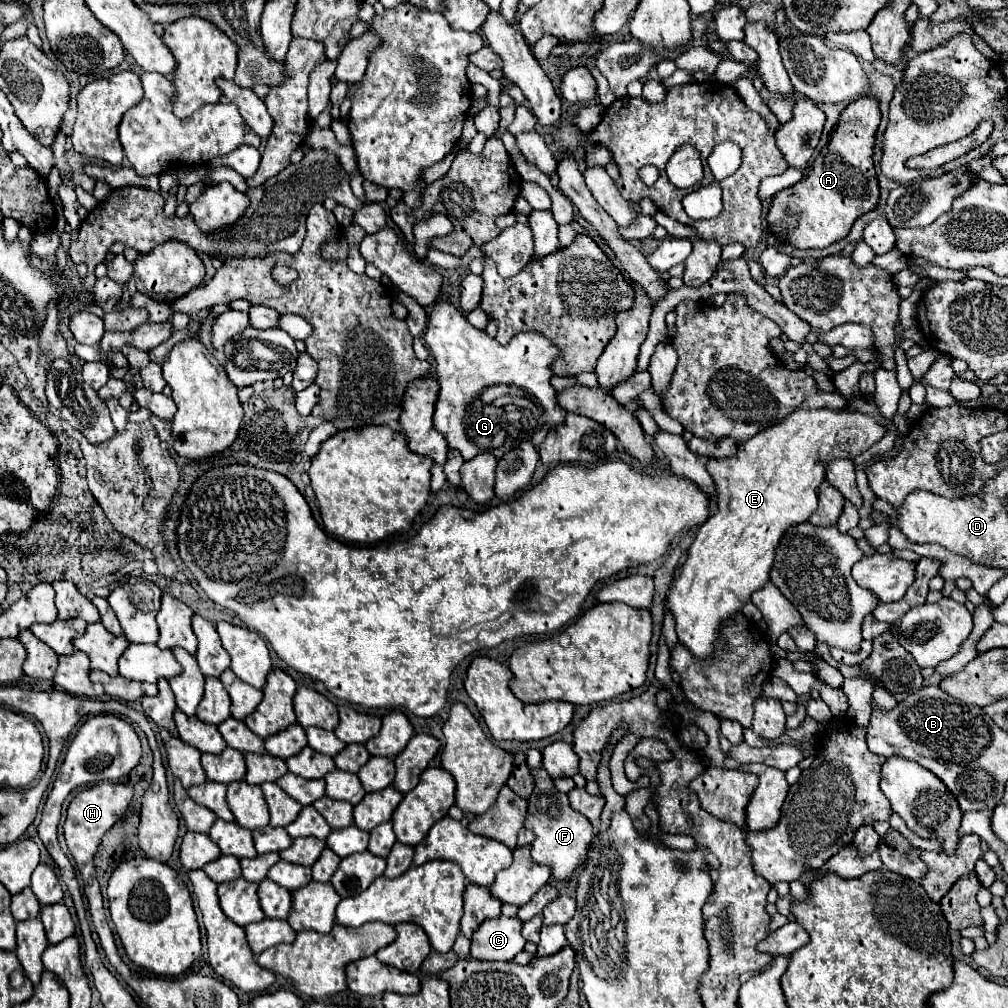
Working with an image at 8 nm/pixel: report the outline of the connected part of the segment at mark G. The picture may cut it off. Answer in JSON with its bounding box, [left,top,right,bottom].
[426,299,566,461]

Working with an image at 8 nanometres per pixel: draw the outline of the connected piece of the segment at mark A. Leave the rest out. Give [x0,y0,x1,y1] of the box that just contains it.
[766,95,880,249]

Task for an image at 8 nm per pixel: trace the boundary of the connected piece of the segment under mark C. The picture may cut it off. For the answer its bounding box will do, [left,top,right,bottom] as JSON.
[470,915,526,961]

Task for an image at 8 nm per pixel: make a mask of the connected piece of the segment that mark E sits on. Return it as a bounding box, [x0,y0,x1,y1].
[668,409,886,659]

